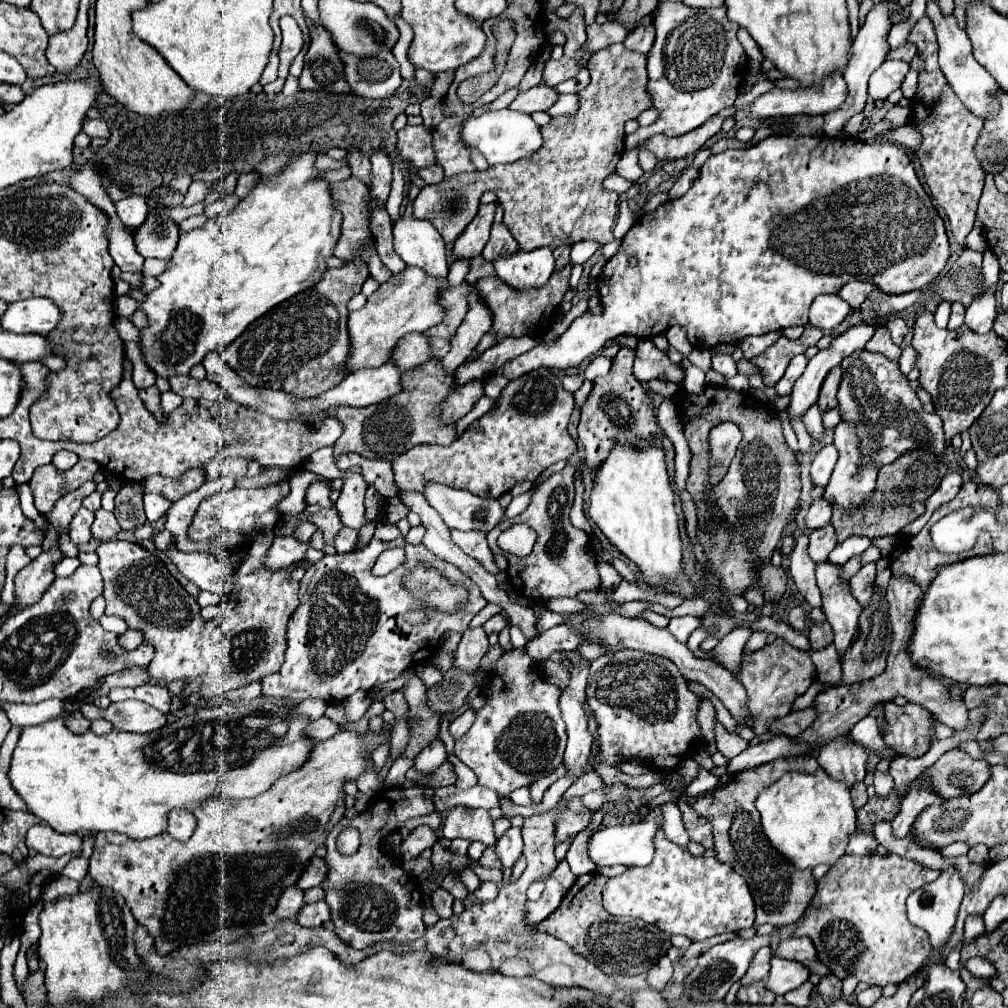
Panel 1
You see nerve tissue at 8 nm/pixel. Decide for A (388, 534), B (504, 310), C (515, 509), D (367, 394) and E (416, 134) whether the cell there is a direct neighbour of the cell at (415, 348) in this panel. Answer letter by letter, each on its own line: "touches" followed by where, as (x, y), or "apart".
A: apart
B: apart
C: apart
D: touches (395, 364)
E: apart

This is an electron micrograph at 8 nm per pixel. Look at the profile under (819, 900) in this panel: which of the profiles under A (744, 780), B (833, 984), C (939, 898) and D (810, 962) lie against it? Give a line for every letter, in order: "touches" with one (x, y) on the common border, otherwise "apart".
A: touches (809, 902)
B: touches (836, 976)
C: touches (915, 924)
D: touches (815, 950)

